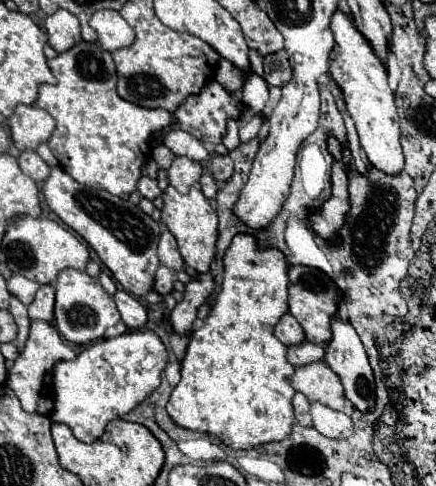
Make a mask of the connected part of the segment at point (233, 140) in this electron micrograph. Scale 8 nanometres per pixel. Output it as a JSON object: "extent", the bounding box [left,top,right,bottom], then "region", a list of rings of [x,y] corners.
{"extent":[223,121,241,151],"region":[[[231,121],[231,123],[227,125],[227,135],[223,137],[223,145],[225,145],[229,151],[233,151],[239,143],[241,143],[241,141],[239,141],[239,125],[237,125],[235,121]]]}

